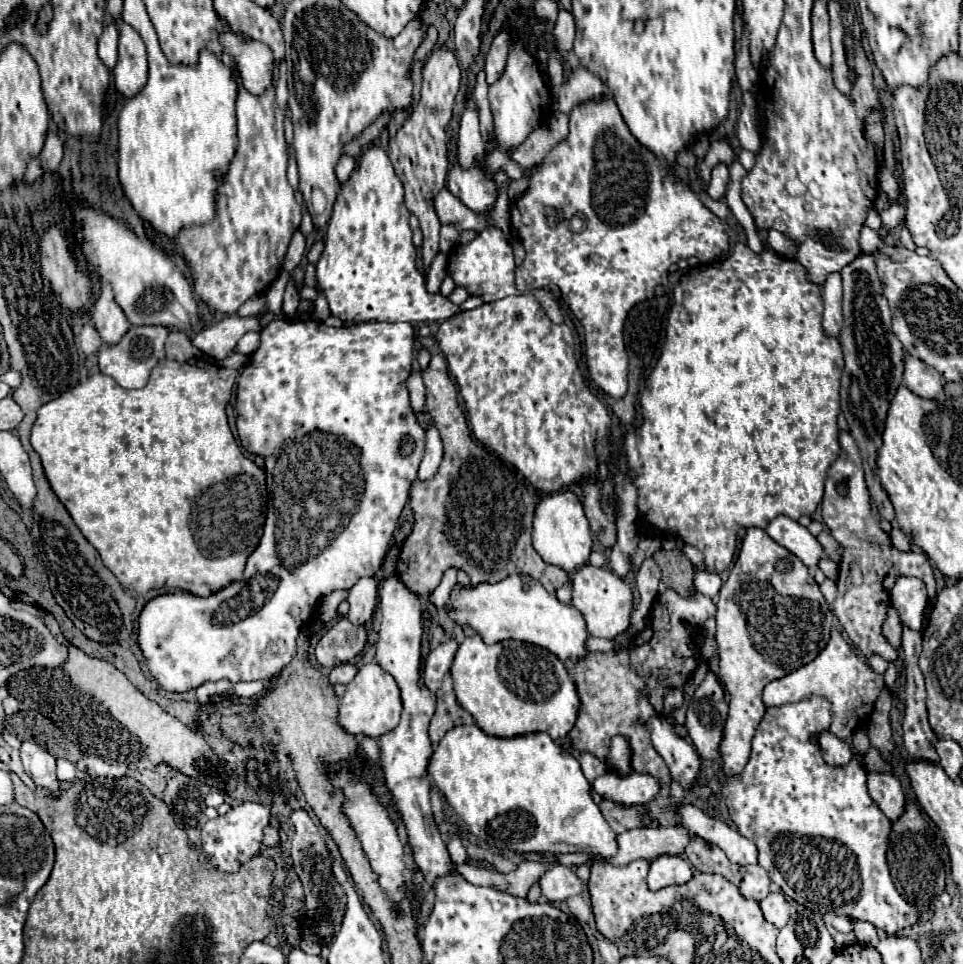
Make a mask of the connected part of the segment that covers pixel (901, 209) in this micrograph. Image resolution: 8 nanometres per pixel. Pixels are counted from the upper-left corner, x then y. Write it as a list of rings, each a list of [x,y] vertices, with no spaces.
[[[899,184],[899,196],[897,200],[893,200],[891,208],[887,208],[880,212],[881,220],[883,220],[883,226],[879,230],[879,236],[885,238],[891,230],[895,230],[903,220],[905,220],[905,206],[907,206],[907,200],[905,200],[905,194],[903,194],[903,184]]]

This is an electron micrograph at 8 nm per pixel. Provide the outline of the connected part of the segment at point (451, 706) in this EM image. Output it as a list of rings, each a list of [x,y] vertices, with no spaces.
[[[447,674],[447,678],[443,678],[443,684],[441,688],[437,690],[437,710],[435,710],[435,716],[431,720],[431,726],[429,726],[429,736],[431,736],[431,742],[433,746],[439,744],[439,740],[455,726],[463,724],[465,716],[465,710],[459,706],[459,702],[455,700],[455,692],[453,692],[453,682],[451,682],[451,676]]]

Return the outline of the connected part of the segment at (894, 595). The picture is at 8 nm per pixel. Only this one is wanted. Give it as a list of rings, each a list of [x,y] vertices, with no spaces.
[[[899,576],[891,590],[891,604],[897,608],[899,618],[905,626],[921,632],[923,612],[927,606],[927,588],[921,578]]]

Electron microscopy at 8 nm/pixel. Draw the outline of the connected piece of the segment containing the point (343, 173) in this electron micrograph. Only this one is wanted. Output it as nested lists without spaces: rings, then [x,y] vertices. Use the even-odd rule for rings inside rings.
[[[341,154],[339,162],[337,162],[337,170],[335,170],[339,182],[347,182],[347,178],[353,174],[355,168],[357,168],[355,158],[353,158],[353,156],[347,156],[347,154]]]

